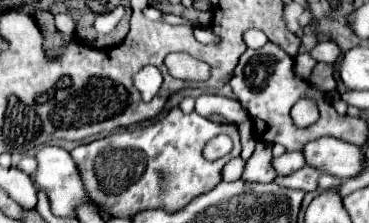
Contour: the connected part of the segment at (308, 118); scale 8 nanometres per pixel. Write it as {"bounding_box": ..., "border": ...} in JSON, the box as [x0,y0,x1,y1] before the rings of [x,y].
{"bounding_box":[292,97,318,127],"border":[[[308,97],[298,99],[292,107],[292,119],[298,127],[308,127],[308,125],[316,123],[318,121],[318,103]]]}

